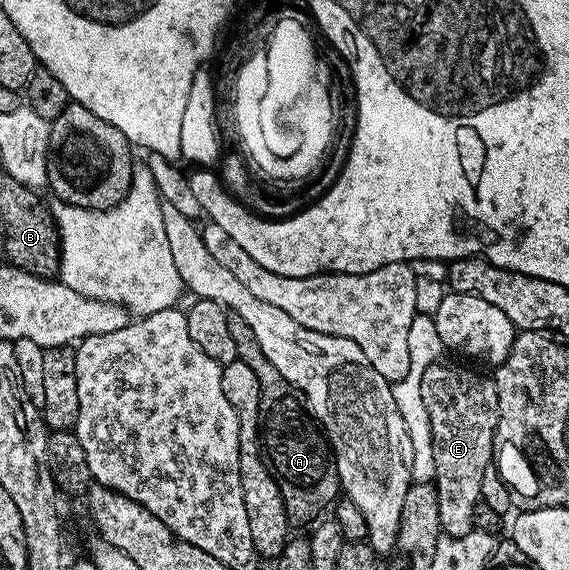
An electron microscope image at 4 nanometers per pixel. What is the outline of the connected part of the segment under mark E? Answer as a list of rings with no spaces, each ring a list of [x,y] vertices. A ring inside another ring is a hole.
[[[431,362],[424,367],[421,378],[421,398],[425,402],[425,410],[429,414],[429,426],[433,434],[433,462],[435,463],[435,479],[437,490],[437,506],[441,510],[440,533],[453,538],[465,538],[465,534],[473,531],[473,506],[480,504],[481,478],[485,470],[492,467],[497,456],[495,431],[499,425],[499,403],[494,379],[482,376],[471,368],[462,368],[459,364],[443,364]]]

